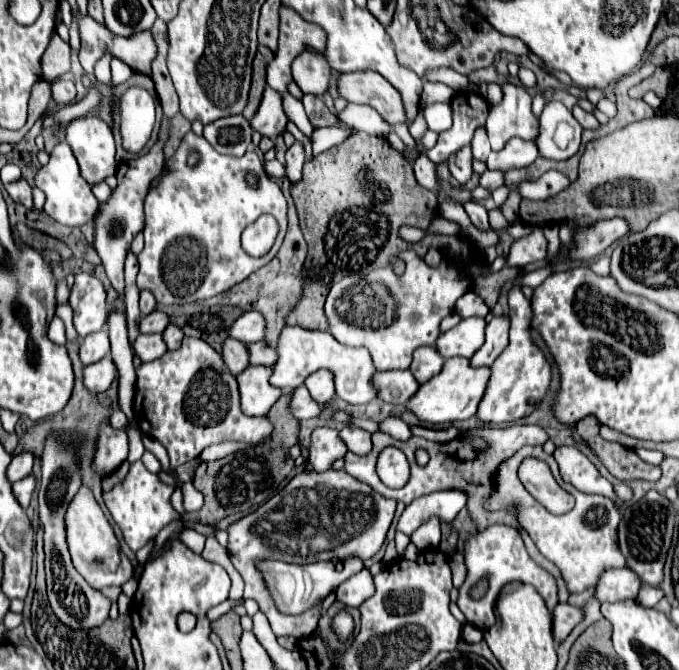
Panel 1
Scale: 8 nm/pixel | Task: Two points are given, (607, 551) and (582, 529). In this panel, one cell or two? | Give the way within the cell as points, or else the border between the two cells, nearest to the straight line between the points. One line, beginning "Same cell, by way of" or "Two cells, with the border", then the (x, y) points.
Same cell, by way of (606, 552)

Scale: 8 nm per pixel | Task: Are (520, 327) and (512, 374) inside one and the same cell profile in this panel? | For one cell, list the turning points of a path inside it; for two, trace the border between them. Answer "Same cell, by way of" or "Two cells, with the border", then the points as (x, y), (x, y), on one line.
Same cell, by way of (524, 351)

